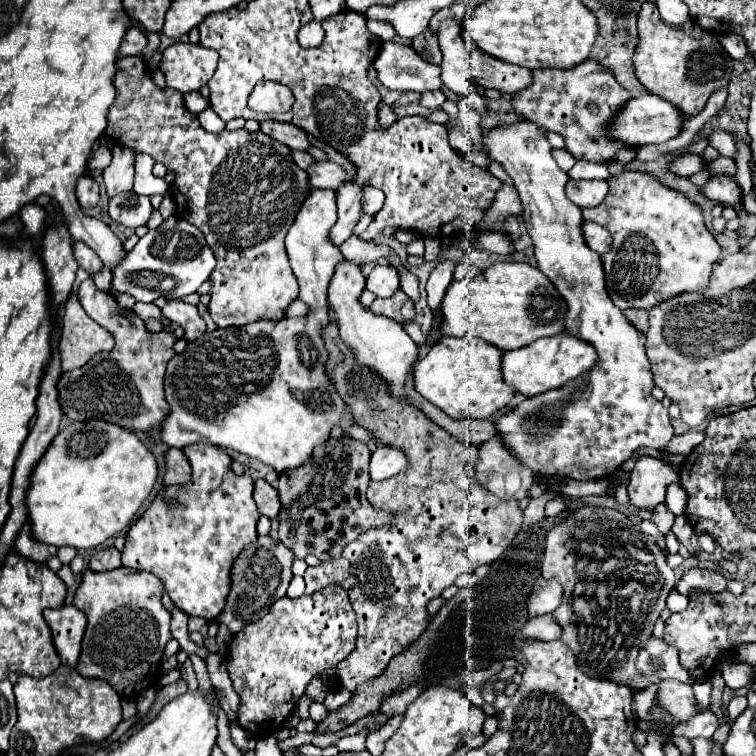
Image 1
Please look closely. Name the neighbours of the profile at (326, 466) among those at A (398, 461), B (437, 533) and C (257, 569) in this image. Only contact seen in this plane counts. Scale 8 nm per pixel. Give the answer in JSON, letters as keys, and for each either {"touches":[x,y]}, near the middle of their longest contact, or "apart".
{"A":{"touches":[368,464]},"B":{"touches":[370,528]},"C":{"touches":[288,548]}}

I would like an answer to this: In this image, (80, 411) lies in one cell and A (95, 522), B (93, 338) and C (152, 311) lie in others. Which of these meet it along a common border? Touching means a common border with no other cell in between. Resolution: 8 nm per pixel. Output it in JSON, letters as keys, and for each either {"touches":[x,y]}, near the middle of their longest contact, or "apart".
{"A":{"touches":[104,421]},"B":{"touches":[96,323]},"C":{"touches":[137,315]}}

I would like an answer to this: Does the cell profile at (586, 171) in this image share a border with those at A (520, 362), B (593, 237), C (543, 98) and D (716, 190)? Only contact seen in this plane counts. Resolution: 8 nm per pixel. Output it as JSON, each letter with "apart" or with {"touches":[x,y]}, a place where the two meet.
{"A":"apart","B":"apart","C":{"touches":[592,162]},"D":"apart"}

